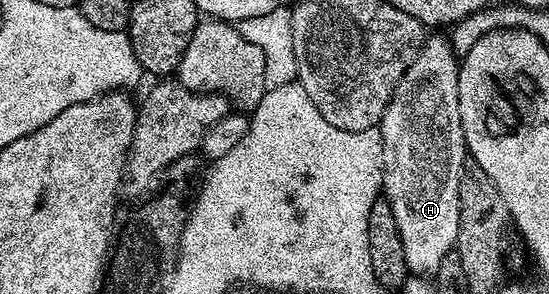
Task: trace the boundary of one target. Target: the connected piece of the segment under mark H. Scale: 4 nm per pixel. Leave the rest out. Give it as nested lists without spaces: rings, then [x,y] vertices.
[[[427,37],[416,60],[412,60],[396,84],[382,121],[376,127],[382,137],[381,193],[392,208],[392,216],[396,216],[396,228],[400,228],[400,244],[404,246],[406,268],[414,276],[433,276],[440,268],[440,260],[452,253],[458,240],[460,176],[462,167],[468,162],[466,141],[460,124],[459,65],[449,37]]]

